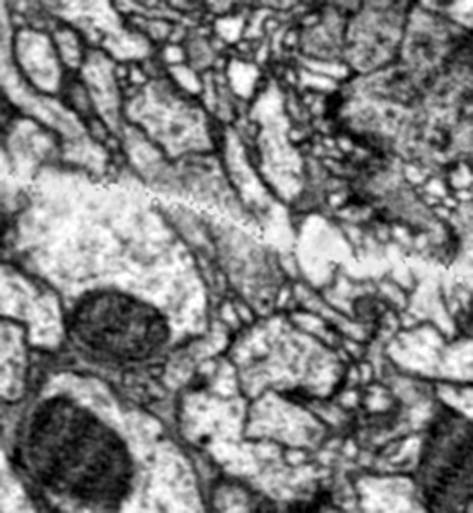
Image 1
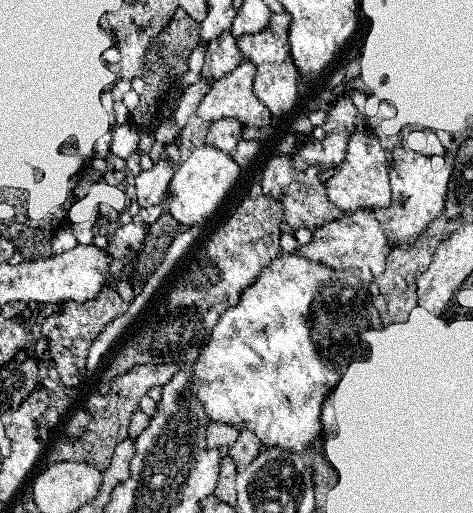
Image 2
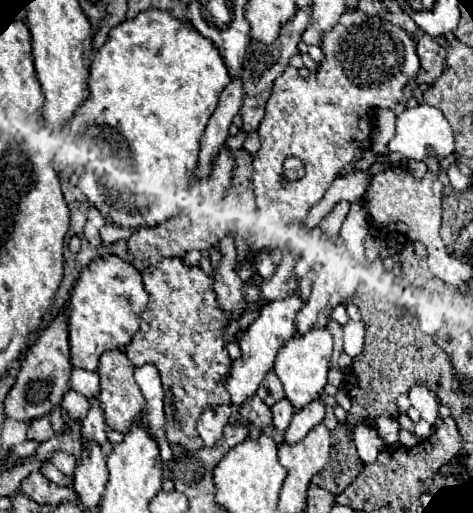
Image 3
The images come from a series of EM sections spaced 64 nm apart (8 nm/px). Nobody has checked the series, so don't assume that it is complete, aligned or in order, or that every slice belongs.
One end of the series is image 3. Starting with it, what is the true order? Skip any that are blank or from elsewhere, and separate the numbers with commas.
3, 1, 2

